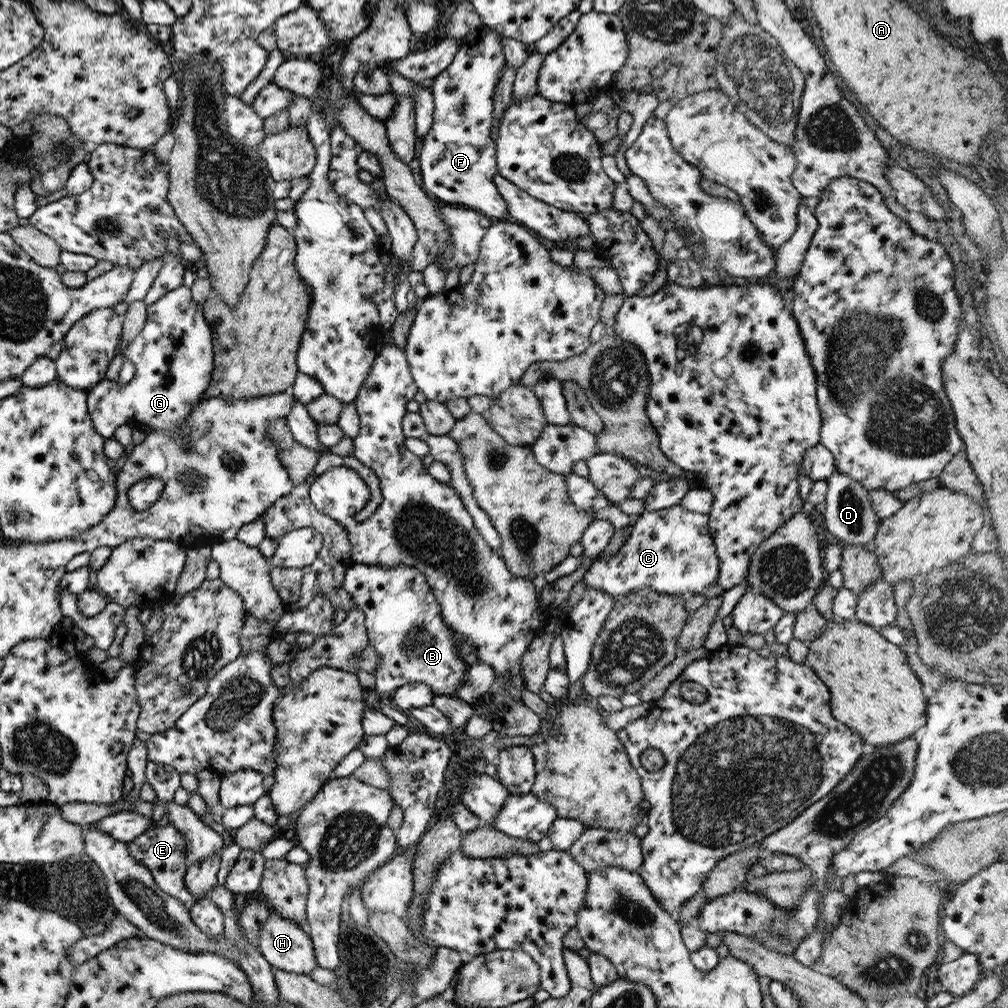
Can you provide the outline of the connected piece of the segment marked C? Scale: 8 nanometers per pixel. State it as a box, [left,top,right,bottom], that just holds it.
[582,504,718,600]

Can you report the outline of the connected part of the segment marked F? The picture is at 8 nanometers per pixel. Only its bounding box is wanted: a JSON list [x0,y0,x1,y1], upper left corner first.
[414,25,508,222]

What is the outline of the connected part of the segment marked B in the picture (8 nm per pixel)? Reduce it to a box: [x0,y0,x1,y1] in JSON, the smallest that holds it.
[342,563,469,698]

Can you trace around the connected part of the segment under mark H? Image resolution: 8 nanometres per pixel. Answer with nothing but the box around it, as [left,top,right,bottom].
[258,910,317,975]

